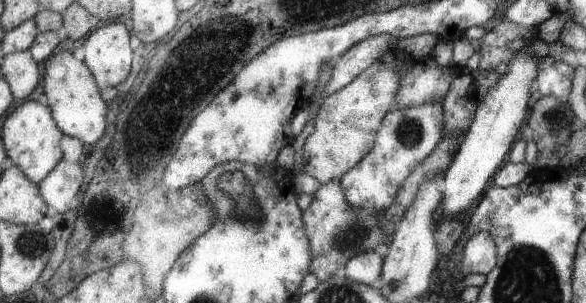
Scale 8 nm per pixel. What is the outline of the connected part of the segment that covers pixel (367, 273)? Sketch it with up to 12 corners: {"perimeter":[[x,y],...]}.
{"perimeter":[[368,250],[354,256],[342,272],[372,286],[383,272],[385,254]]}

